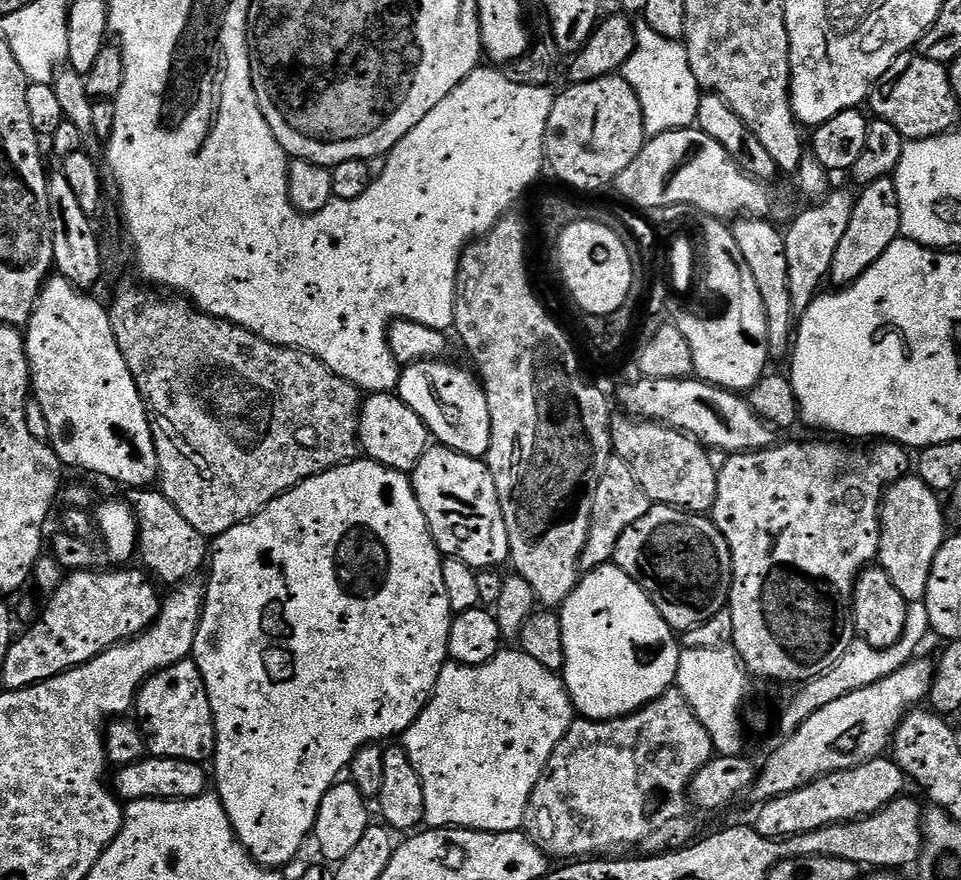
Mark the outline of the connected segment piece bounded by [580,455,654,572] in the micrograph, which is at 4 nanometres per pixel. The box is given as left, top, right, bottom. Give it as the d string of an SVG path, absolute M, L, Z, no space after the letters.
M613 455L606 470L602 474L602 482L598 482L598 490L594 494L594 510L590 516L590 530L586 538L586 546L580 555L580 566L584 572L593 572L603 564L609 563L618 546L618 538L628 527L634 526L638 518L642 518L651 508L653 502L642 490L638 478L634 478L634 470L621 456Z

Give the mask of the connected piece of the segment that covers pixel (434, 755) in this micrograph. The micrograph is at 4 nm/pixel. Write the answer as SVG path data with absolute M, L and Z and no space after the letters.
M501 650L490 662L479 664L476 668L469 664L445 662L438 674L438 682L434 686L428 704L418 714L418 718L402 733L402 746L414 762L414 770L418 770L418 778L422 778L422 790L426 794L426 814L424 824L428 828L469 828L479 832L519 832L524 827L526 806L530 802L530 794L534 794L534 786L538 786L538 778L542 778L542 770L546 770L546 762L550 762L550 754L554 754L554 746L562 742L566 730L570 730L574 719L572 699L568 688L564 685L563 675L546 670L530 654L519 650L507 652Z

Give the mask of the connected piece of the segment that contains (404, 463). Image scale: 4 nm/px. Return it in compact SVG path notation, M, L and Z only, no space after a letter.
M391 392L371 393L361 403L358 439L367 459L405 474L416 469L422 454L426 454L430 447L430 433L422 418L418 418L418 414L414 414L414 410L410 410L399 395Z

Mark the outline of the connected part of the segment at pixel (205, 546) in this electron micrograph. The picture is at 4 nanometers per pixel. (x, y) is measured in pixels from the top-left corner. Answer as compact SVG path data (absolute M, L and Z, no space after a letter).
M146 487L133 488L127 494L129 496L126 496L126 503L136 515L138 556L139 559L144 559L143 567L161 585L179 586L191 581L195 577L192 575L200 567L203 569L209 559L209 537L194 530L194 526L190 526L190 522L186 522L182 514L178 514L178 506L174 506L174 502L170 502L170 498L166 498L163 492Z

